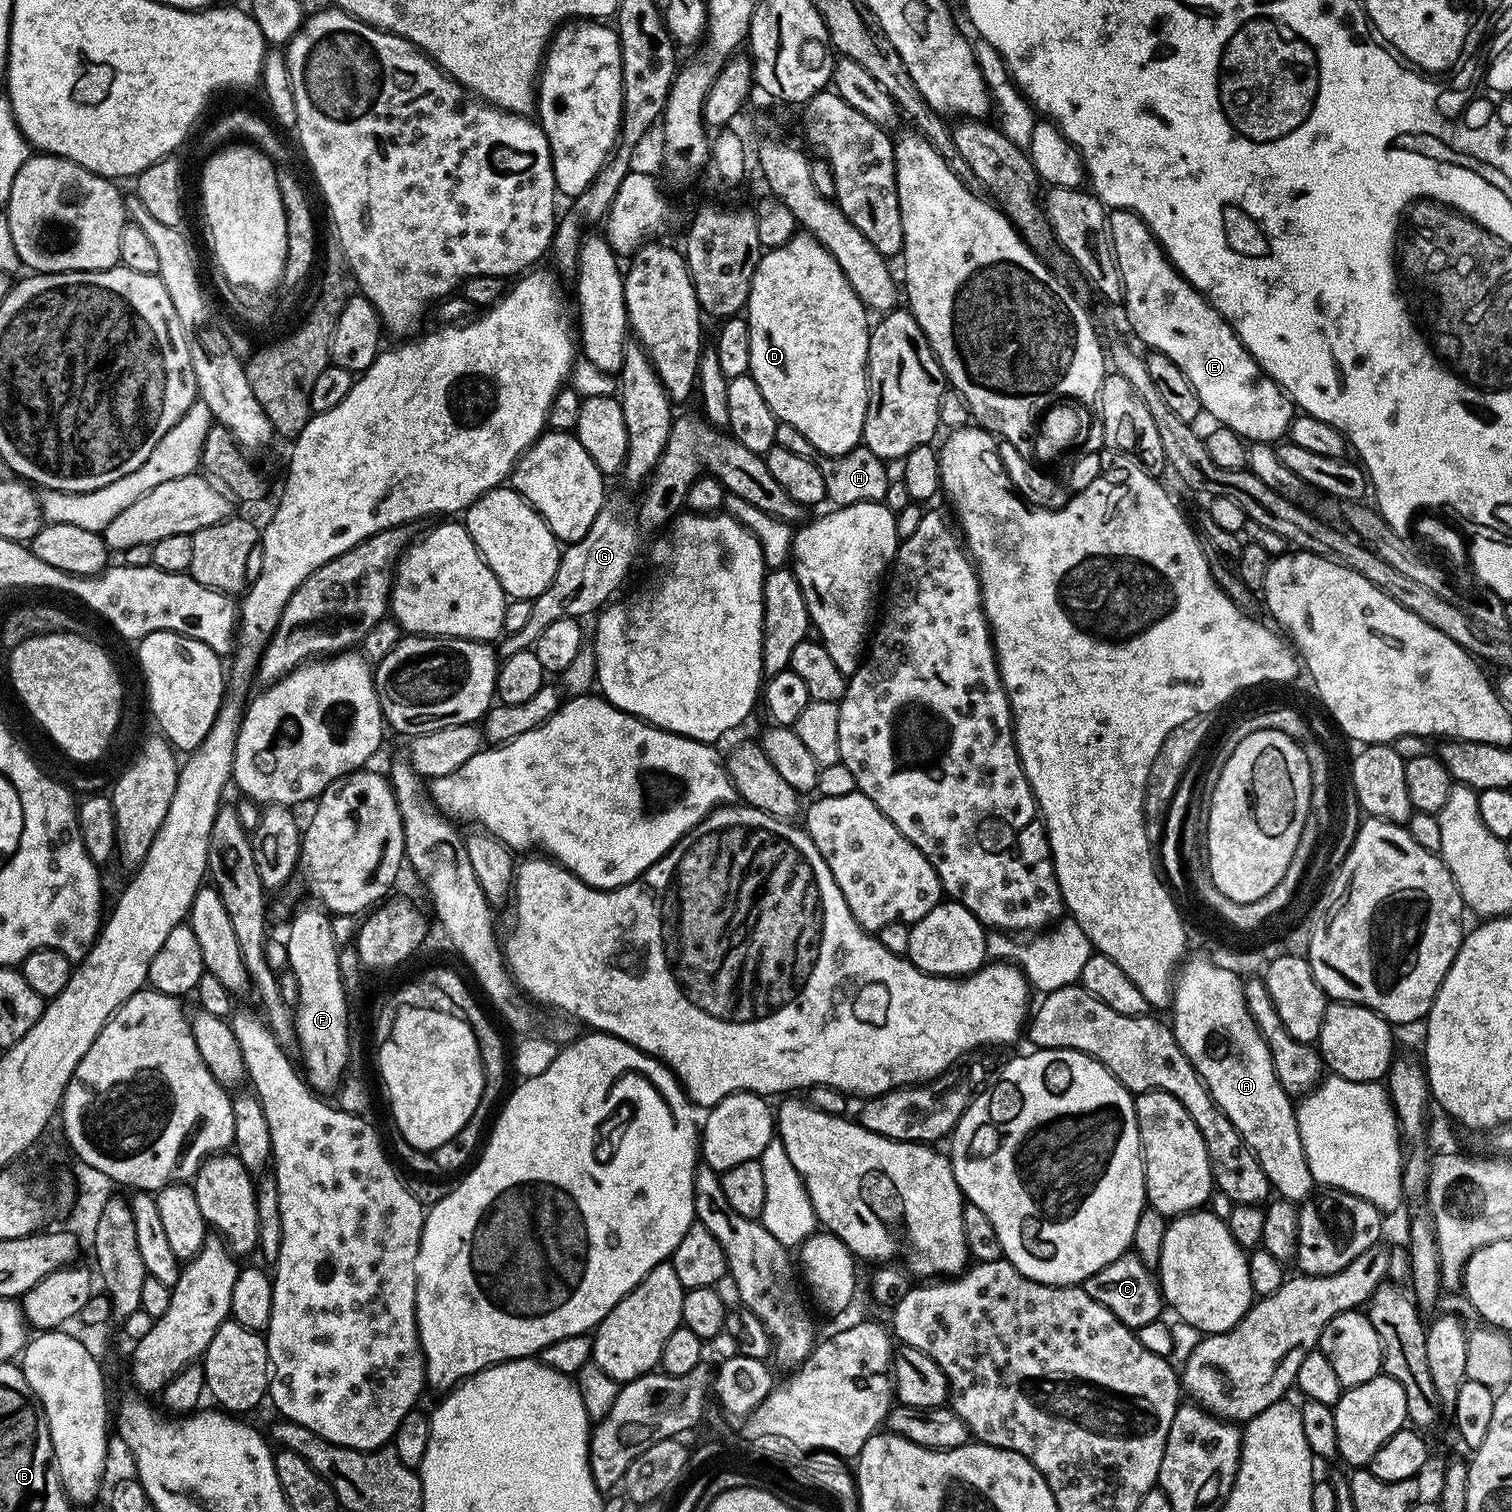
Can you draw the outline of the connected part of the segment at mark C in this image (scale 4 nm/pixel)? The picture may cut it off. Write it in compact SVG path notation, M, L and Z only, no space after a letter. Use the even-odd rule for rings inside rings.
M1131 1250L1114 1258L1114 1262L1102 1266L1102 1270L1090 1274L1090 1278L1082 1281L1082 1287L1086 1294L1090 1294L1090 1298L1094 1298L1094 1302L1098 1302L1098 1306L1106 1306L1106 1310L1110 1310L1118 1322L1133 1330L1146 1326L1146 1322L1161 1319L1160 1311L1166 1308L1153 1269L1147 1268L1142 1258L1138 1258Z

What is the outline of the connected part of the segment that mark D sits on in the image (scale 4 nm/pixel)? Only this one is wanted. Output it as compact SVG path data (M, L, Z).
M797 231L784 245L767 249L761 255L758 266L754 270L746 309L746 319L750 330L750 366L748 370L754 378L754 382L758 382L758 390L762 390L762 398L766 398L766 406L770 406L777 421L794 426L794 430L798 430L804 435L804 438L811 442L813 449L817 453L820 451L819 455L824 458L845 456L850 450L861 447L864 439L864 419L868 405L868 333L870 331L868 316L870 317L869 309L865 308L858 298L858 294L854 294L850 282L846 282L846 274L842 274L842 266L838 266L838 262L834 262L830 250L826 250L826 246L822 246L822 242L818 242L807 232Z

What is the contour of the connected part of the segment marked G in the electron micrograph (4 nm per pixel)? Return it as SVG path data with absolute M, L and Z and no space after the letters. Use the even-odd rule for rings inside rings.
M609 499L598 518L594 518L594 526L586 530L586 538L567 545L561 551L554 582L550 582L550 586L546 586L546 590L542 590L542 594L532 601L530 618L525 625L499 641L499 655L506 657L529 651L542 630L546 630L550 622L558 622L558 618L585 618L599 613L615 597L612 595L627 578L639 548L640 524L635 514L628 509L626 501Z

